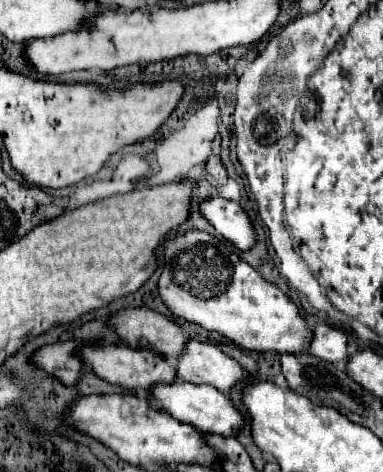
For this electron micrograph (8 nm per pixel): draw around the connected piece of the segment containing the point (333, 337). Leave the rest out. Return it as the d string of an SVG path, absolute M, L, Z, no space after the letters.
M317 323L313 327L313 337L311 337L311 345L307 347L307 353L321 357L323 361L329 363L337 363L337 361L347 361L349 353L347 353L347 337L343 331L325 325L325 323Z

